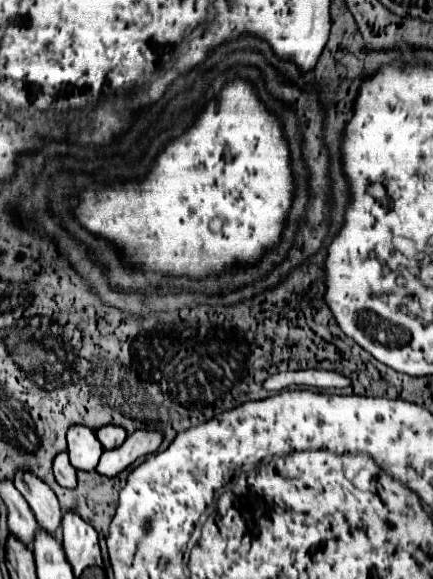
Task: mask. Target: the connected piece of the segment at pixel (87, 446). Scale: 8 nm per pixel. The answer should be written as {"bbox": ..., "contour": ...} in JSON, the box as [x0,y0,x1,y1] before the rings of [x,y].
{"bbox":[67,426,103,472],"contour":[[[71,426],[67,432],[67,442],[67,452],[73,468],[91,472],[99,462],[99,456],[103,454],[103,446],[99,444],[95,432],[85,426]]]}

